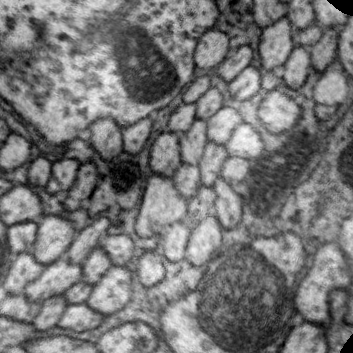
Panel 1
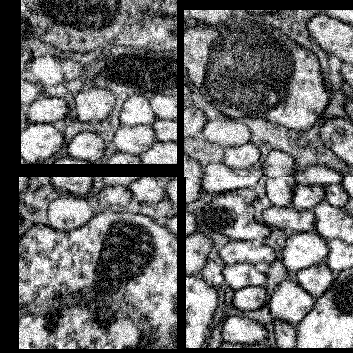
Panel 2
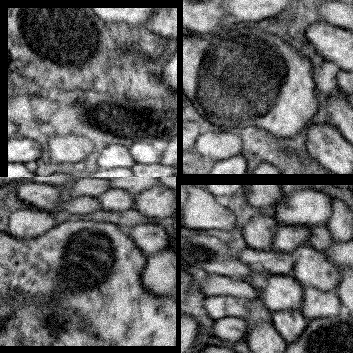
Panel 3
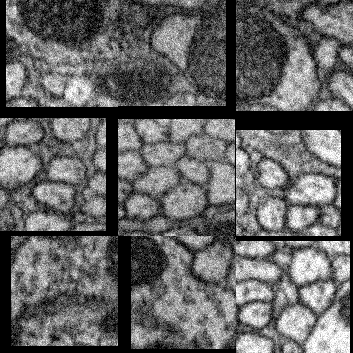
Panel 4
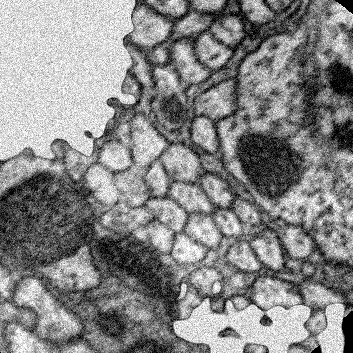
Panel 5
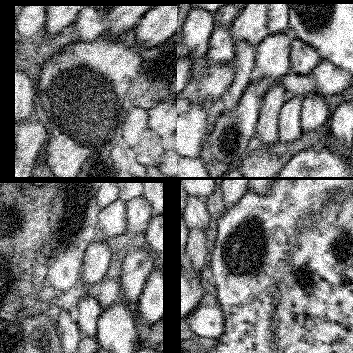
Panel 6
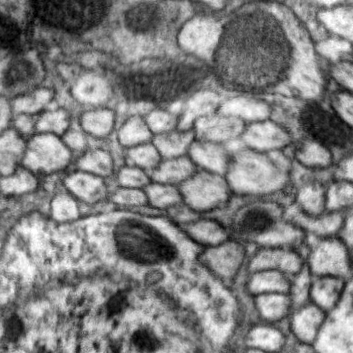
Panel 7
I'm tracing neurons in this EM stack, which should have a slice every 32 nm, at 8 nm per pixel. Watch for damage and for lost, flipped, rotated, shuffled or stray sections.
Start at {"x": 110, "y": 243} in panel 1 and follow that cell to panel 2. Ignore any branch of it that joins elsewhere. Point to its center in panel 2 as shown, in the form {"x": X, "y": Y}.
{"x": 279, "y": 189}

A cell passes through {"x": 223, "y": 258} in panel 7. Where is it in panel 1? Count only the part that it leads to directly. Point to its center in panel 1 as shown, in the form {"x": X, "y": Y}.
{"x": 105, "y": 137}

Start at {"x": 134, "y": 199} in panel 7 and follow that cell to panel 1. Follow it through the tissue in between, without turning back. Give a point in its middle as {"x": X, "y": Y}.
{"x": 199, "y": 86}

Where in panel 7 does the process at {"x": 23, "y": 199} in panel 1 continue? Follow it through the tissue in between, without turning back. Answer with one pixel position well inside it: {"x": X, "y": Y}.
{"x": 307, "y": 323}

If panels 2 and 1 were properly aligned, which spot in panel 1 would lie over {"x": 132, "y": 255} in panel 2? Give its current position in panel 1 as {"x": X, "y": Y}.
{"x": 142, "y": 81}

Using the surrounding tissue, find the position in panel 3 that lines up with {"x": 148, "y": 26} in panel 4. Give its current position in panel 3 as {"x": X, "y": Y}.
{"x": 159, "y": 59}

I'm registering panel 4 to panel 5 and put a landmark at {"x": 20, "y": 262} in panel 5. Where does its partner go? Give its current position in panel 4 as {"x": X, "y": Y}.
{"x": 216, "y": 12}

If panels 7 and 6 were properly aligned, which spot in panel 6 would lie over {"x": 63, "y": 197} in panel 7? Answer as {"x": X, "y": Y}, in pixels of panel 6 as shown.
{"x": 193, "y": 321}

